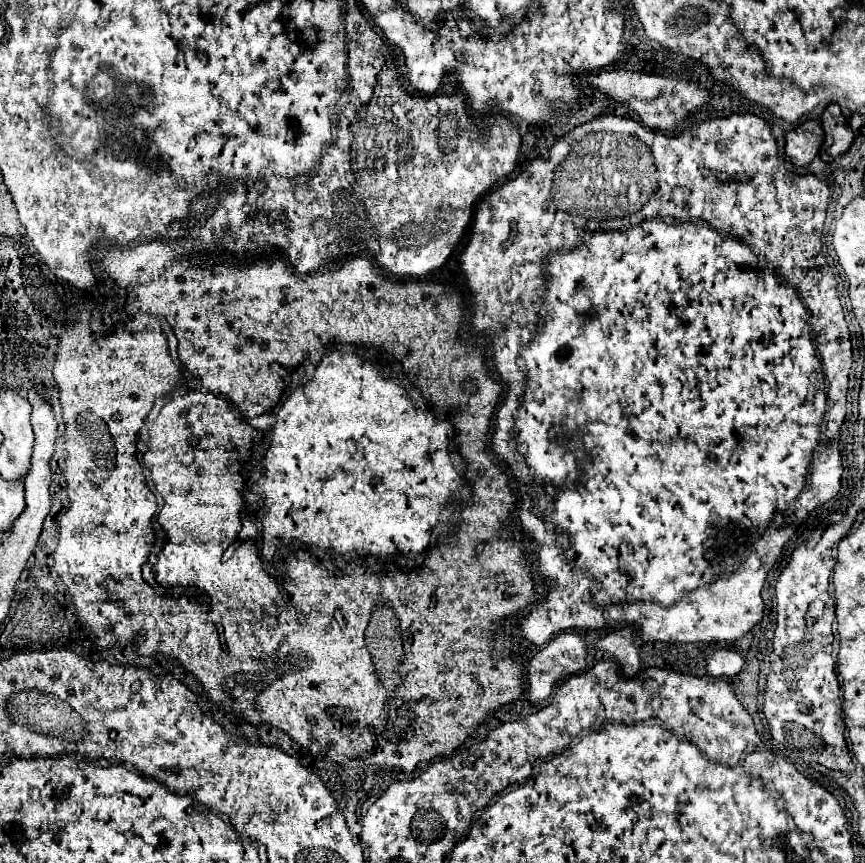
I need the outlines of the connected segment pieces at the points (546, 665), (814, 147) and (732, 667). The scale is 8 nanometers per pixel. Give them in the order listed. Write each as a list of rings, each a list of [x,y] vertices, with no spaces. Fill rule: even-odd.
[[[562,632],[542,648],[528,666],[530,702],[544,700],[552,694],[554,682],[574,676],[586,668],[588,644],[580,634]]]
[[[808,120],[786,134],[786,160],[794,166],[806,166],[814,160],[824,140],[820,122]]]
[[[716,650],[706,664],[706,672],[714,678],[730,678],[736,676],[744,668],[746,660],[740,652],[734,650]]]

